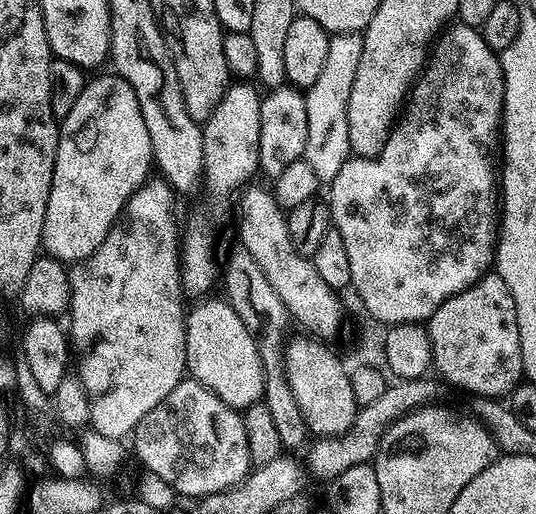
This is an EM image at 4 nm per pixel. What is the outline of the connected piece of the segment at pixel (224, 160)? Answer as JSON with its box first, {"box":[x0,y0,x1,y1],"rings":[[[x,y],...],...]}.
{"box":[202,84,260,201],"rings":[[[232,84],[222,96],[218,108],[202,124],[202,186],[214,201],[243,191],[258,174],[260,165],[260,99],[252,84]]]}

